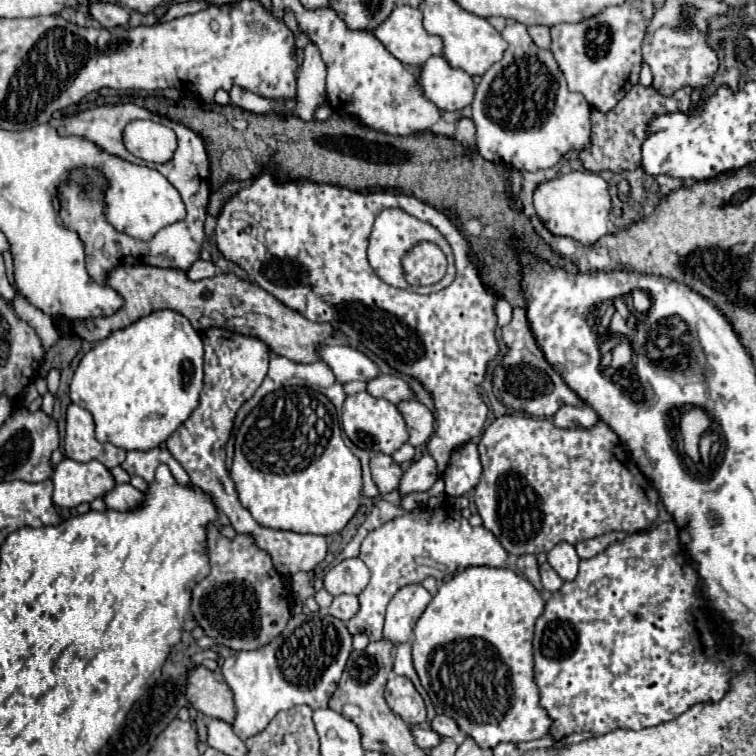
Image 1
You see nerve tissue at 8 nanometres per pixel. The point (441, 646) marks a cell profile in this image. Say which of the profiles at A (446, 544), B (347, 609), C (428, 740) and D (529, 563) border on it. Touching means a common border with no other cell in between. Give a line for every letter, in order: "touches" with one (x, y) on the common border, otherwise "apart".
A: touches (472, 565)
B: apart
C: apart
D: touches (528, 580)

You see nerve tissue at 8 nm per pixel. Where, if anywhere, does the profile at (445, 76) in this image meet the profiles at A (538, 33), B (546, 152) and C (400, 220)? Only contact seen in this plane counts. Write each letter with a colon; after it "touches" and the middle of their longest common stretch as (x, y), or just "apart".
A: apart
B: touches (474, 93)
C: apart

